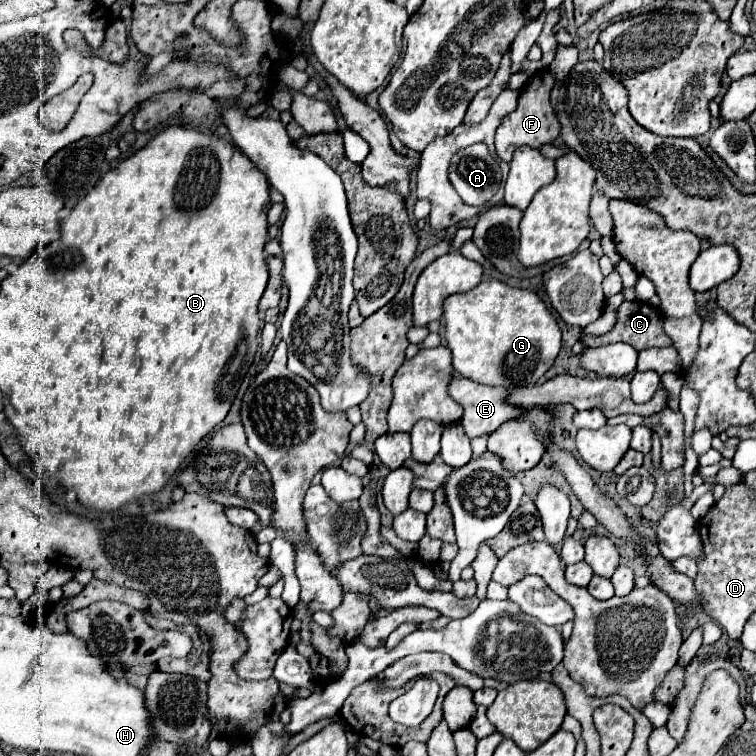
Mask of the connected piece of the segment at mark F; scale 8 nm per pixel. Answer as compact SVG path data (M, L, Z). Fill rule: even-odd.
M542 71L542 73L536 73L530 83L524 87L524 91L520 93L520 101L518 101L518 107L506 115L496 131L496 153L502 161L510 163L512 161L512 153L522 147L522 145L528 145L528 147L534 147L534 149L540 149L542 145L548 145L548 143L554 143L556 137L560 135L560 123L554 115L554 109L550 105L550 89L554 85L554 79L548 71Z

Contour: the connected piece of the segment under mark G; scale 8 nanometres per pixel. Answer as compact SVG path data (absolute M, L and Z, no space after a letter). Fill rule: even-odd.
M498 279L482 281L472 291L454 293L444 301L444 339L452 351L452 367L462 377L506 389L534 385L552 367L560 351L560 327L544 301L530 289L514 289Z

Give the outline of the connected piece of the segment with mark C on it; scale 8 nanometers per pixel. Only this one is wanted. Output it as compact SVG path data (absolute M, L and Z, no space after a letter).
M624 301L618 309L618 323L608 335L592 337L582 333L582 339L588 347L622 342L632 345L636 351L672 345L670 337L662 331L662 313L642 301Z

